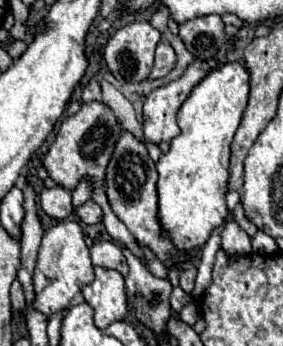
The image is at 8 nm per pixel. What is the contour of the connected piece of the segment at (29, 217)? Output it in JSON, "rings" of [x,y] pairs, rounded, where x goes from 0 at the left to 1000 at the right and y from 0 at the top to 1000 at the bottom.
{"rings":[[[85,526],[85,642],[78,642],[78,775],[64,786],[64,809],[85,832],[85,850],[92,850],[92,873],[106,879],[113,861],[120,861],[120,844],[113,844],[113,786],[120,786],[120,769],[127,769],[127,734],[134,734],[134,717],[141,717],[141,694],[148,694],[148,653],[141,653],[141,636],[127,624],[127,555],[120,543]]]}

